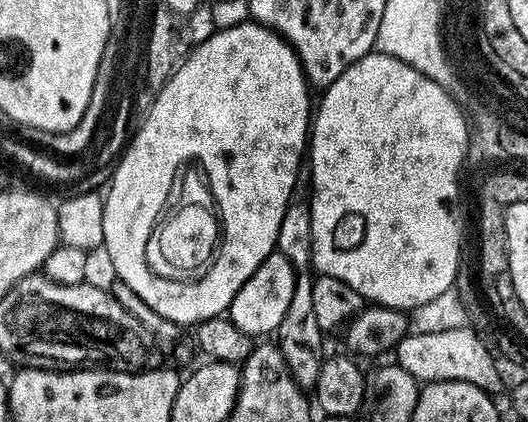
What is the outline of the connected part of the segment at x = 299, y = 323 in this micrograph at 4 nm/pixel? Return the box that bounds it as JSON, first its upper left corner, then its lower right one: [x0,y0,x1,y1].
[275,200,326,388]

